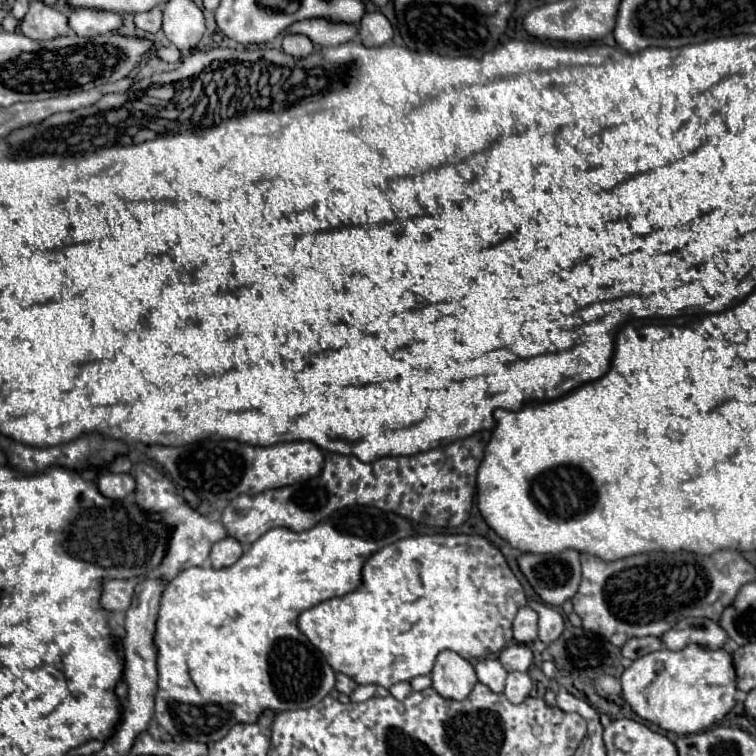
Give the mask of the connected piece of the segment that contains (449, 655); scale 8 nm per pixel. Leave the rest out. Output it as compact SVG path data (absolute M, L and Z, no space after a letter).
M442 651L430 673L432 687L446 699L462 701L476 685L474 667L454 651Z

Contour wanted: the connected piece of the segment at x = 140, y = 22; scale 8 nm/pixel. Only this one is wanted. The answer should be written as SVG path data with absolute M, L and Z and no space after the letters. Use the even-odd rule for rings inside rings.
M154 7L150 11L144 11L144 13L136 13L134 15L134 25L146 33L152 33L156 35L160 29L162 29L162 7Z

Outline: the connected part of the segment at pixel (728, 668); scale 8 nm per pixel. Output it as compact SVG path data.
M660 649L636 659L628 669L624 669L620 683L624 701L640 719L678 735L704 731L720 721L734 707L734 665L730 663L730 655L724 649Z

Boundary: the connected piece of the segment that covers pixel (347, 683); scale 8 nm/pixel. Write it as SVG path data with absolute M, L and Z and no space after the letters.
M336 673L336 689L344 695L350 695L358 685L348 677L348 675L342 675L342 673Z

